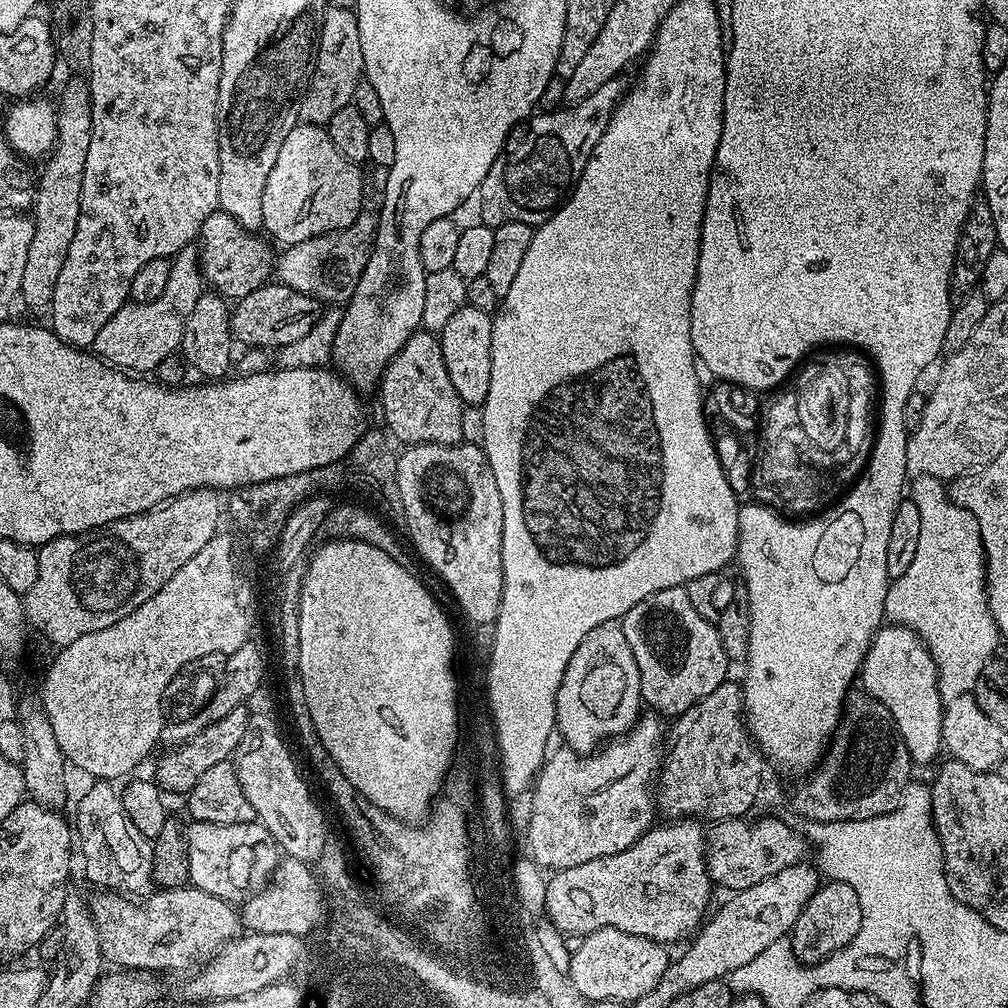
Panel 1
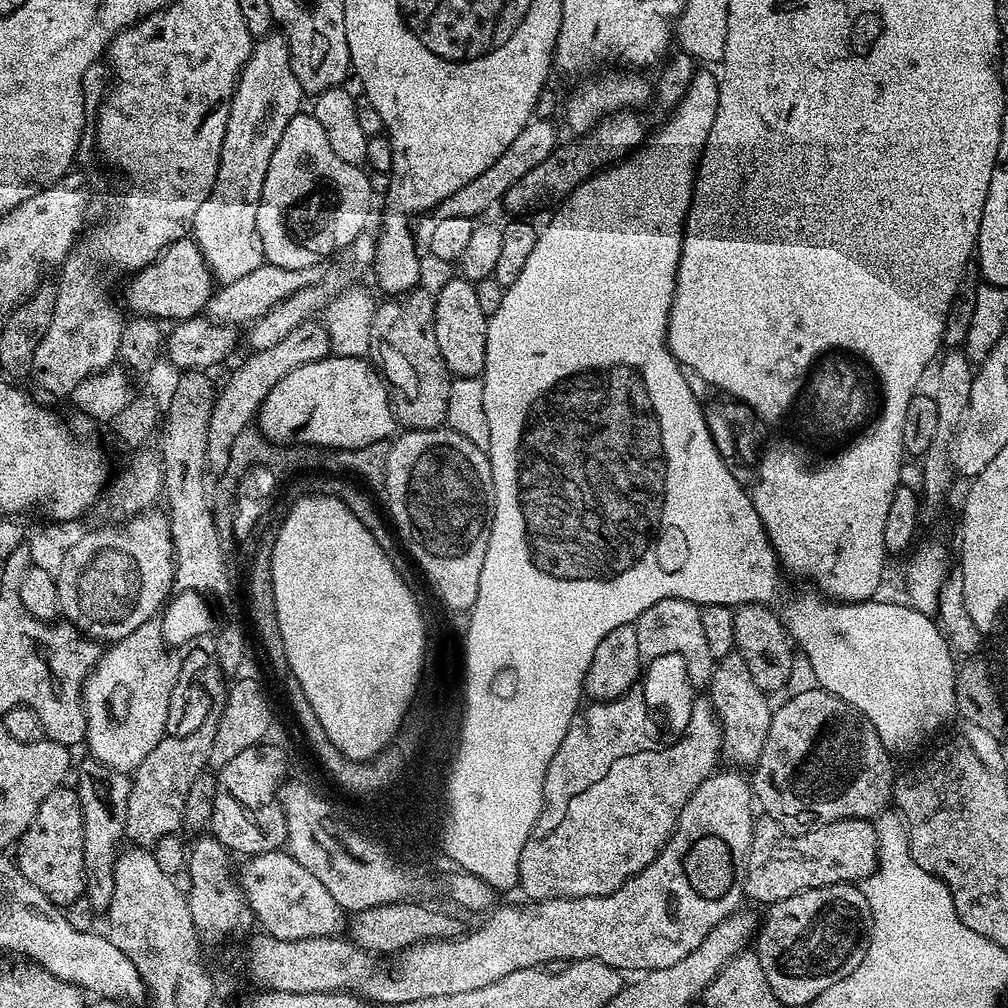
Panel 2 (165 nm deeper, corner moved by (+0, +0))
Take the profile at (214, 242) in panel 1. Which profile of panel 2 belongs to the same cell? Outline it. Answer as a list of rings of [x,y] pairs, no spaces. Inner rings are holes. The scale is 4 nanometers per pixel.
[[[191,238],[171,244],[162,255],[141,272],[135,273],[128,282],[129,313],[151,316],[161,322],[179,322],[201,315],[207,309],[208,299],[214,291],[214,277],[208,269],[206,258]]]

